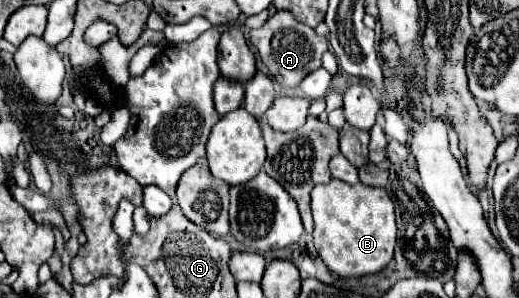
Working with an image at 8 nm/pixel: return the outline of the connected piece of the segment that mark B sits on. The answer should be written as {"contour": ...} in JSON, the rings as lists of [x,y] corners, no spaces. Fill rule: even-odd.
{"contour":[[[375,163],[363,165],[359,169],[359,181],[357,185],[347,185],[345,181],[331,179],[327,185],[315,185],[311,193],[315,249],[323,263],[343,279],[379,273],[393,259],[397,243],[395,207],[383,189],[387,185],[387,167]]]}

